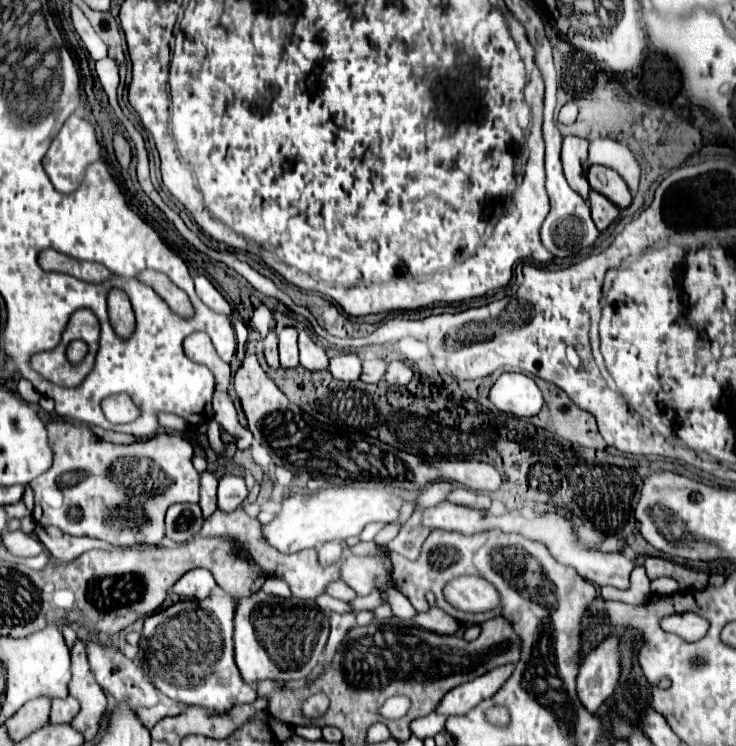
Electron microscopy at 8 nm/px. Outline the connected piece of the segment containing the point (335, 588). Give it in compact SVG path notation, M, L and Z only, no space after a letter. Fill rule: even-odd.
M342 580L338 582L332 582L328 588L326 588L326 594L338 598L338 600L344 600L344 602L352 602L356 598L356 592Z

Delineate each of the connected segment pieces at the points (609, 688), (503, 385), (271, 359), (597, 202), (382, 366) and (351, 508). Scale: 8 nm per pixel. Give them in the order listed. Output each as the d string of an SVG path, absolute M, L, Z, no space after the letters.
M608 636L582 662L578 674L578 696L582 704L596 712L600 704L610 698L618 686L622 672L622 636Z
M506 372L494 382L490 402L506 414L536 416L544 404L544 398L530 376Z
M270 332L266 338L264 338L264 354L268 358L268 364L276 368L276 334Z
M590 190L588 202L590 202L590 210L592 210L592 220L598 230L606 230L620 214L618 206L614 202L610 202L606 196L602 196L600 192Z
M374 358L362 364L362 382L380 382L386 374L386 362L382 358Z
M334 486L314 494L296 494L284 500L280 514L270 524L264 524L262 532L274 548L290 554L304 548L318 548L328 540L358 536L370 522L396 522L404 502L406 500L402 496L376 486Z

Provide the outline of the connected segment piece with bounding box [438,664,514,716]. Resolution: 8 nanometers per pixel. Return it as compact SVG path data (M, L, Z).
M498 666L496 670L490 670L488 674L468 682L468 684L460 684L458 688L452 688L440 702L438 712L442 714L466 714L468 710L472 710L474 706L478 706L480 700L492 698L492 694L496 694L506 680L512 676L514 666Z

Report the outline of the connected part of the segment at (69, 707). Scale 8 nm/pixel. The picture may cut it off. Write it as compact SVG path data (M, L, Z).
M68 696L62 700L56 698L56 700L52 700L50 720L52 722L70 722L78 710L80 710L80 702L76 702L74 696Z

